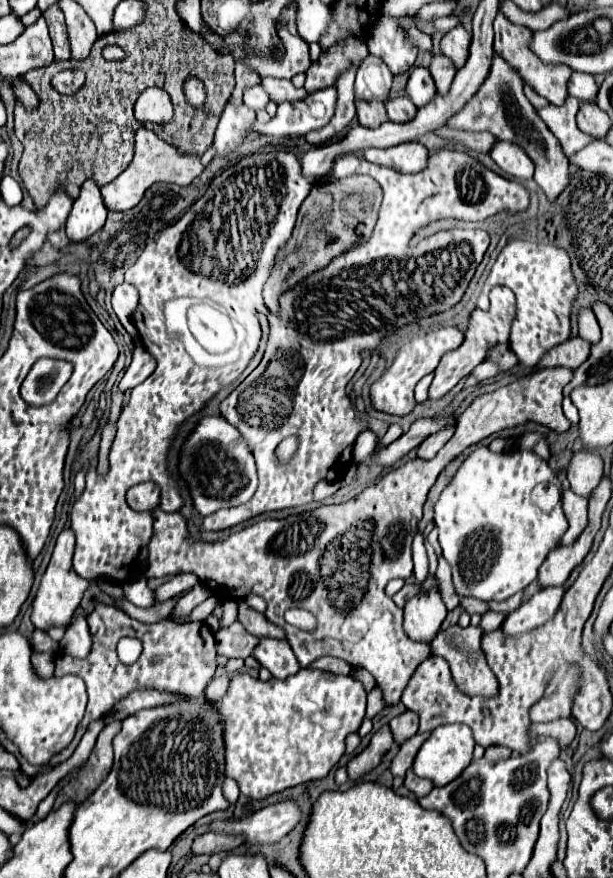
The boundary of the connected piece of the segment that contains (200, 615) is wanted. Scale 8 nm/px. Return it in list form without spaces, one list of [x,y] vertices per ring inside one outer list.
[[[212,595],[210,599],[206,599],[204,603],[200,603],[194,611],[192,611],[192,615],[188,617],[188,621],[204,621],[214,609],[216,609],[216,605],[218,605],[220,601],[216,599],[216,595]]]

